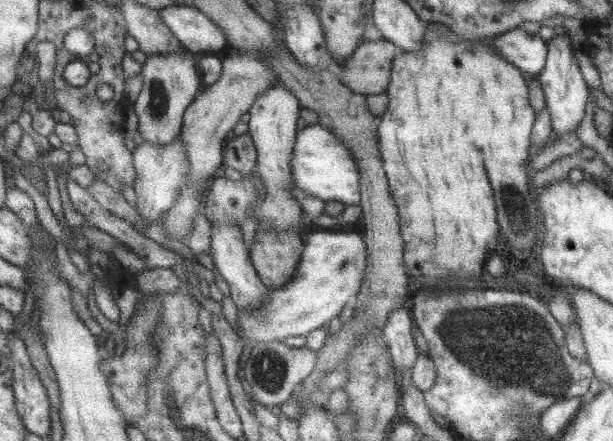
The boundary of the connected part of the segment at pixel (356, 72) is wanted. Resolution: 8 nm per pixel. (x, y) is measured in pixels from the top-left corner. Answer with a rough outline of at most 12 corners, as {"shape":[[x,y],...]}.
{"shape":[[362,41],[337,69],[346,87],[378,95],[390,85],[397,45]]}

